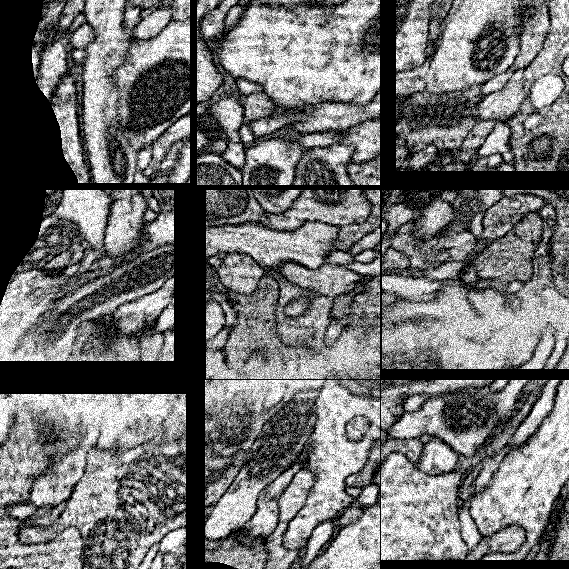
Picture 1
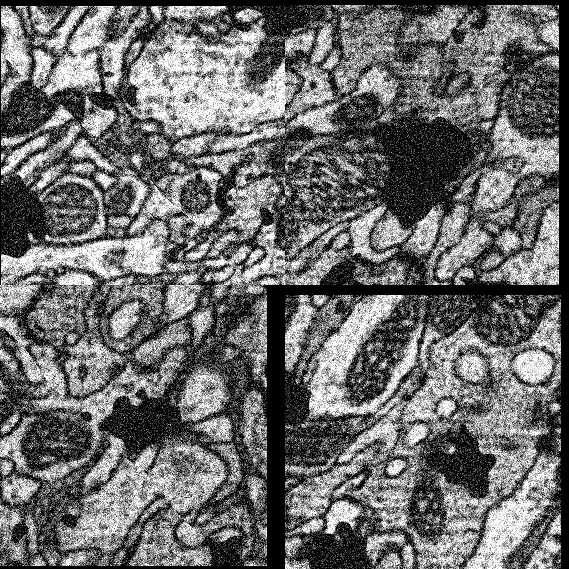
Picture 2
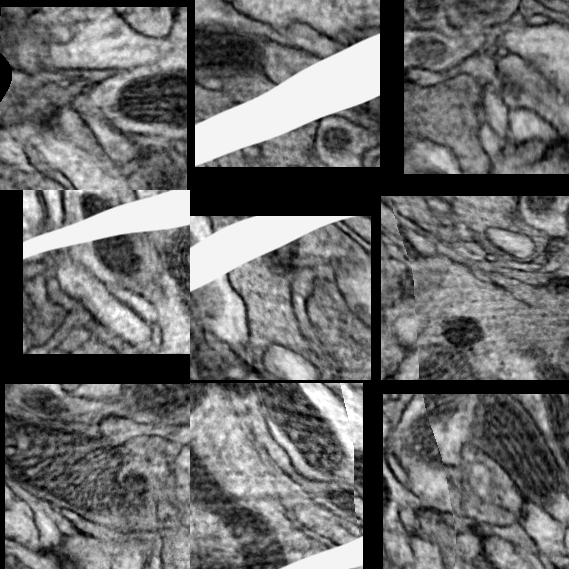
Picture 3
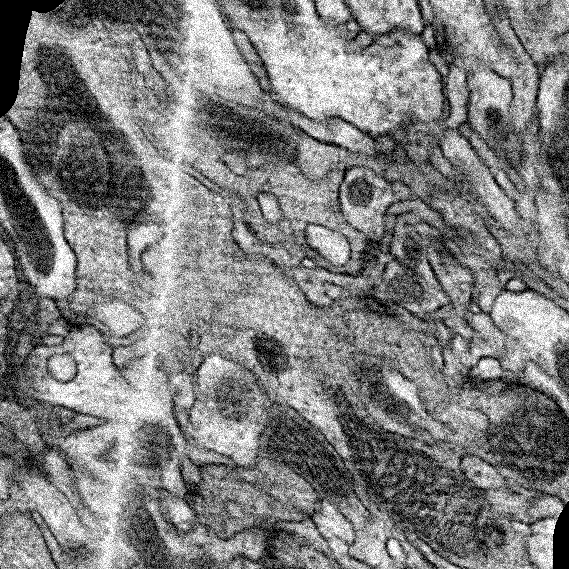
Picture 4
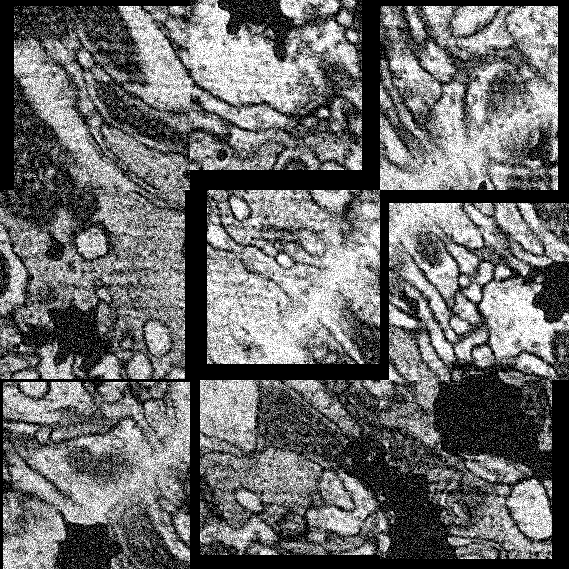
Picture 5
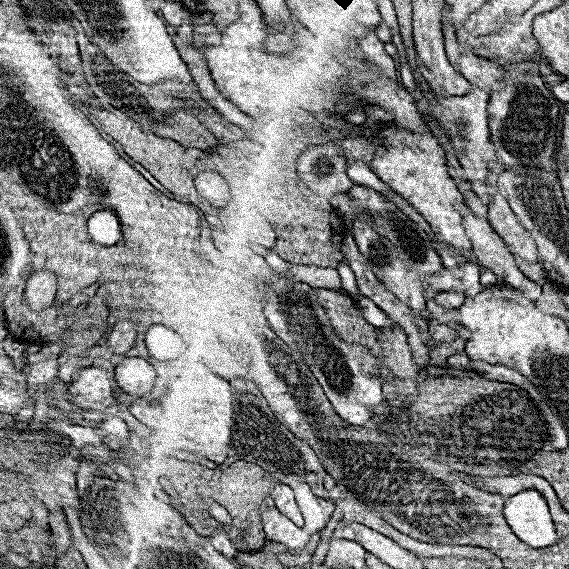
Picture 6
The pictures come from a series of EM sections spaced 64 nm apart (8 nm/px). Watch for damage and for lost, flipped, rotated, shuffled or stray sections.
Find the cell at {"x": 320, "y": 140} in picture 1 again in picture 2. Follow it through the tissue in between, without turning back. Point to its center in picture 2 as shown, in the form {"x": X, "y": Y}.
{"x": 175, "y": 167}

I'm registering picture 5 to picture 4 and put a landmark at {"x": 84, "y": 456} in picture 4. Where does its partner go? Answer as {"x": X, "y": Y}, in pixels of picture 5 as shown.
{"x": 64, "y": 472}

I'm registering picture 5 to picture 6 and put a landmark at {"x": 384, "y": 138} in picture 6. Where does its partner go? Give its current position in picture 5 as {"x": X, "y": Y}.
{"x": 351, "y": 129}

